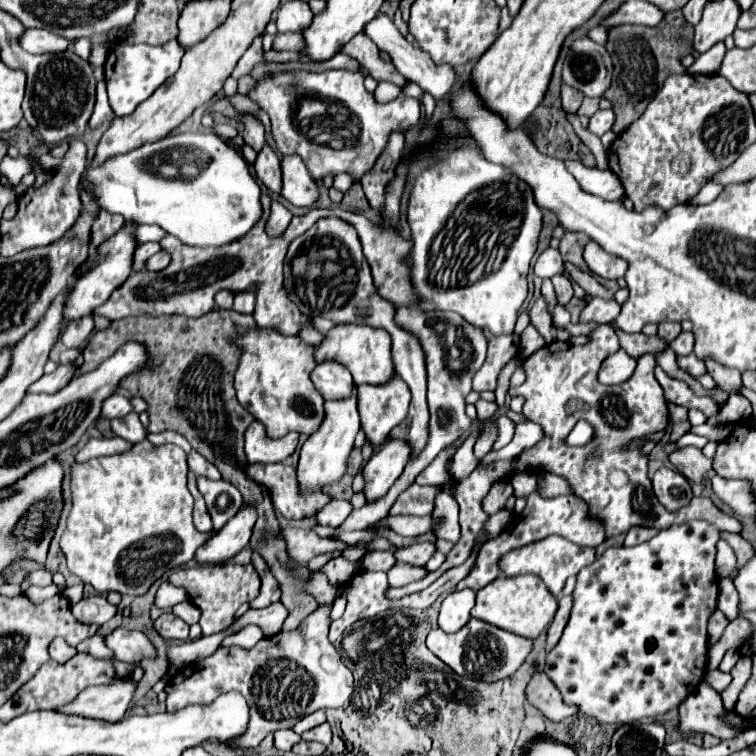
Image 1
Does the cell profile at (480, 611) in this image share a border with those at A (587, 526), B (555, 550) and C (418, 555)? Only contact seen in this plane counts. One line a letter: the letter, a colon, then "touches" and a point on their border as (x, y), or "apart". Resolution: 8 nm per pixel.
A: touches (488, 583)
B: touches (537, 575)
C: apart

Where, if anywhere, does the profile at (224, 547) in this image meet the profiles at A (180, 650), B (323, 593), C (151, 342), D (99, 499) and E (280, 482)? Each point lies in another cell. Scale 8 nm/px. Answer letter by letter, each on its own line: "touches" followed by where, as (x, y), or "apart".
A: apart
B: apart
C: touches (255, 520)
D: touches (202, 544)
E: apart

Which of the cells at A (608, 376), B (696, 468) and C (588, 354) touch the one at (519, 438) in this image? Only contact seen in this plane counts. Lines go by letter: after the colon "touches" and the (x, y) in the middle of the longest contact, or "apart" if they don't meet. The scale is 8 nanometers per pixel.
A: apart
B: apart
C: touches (525, 450)

